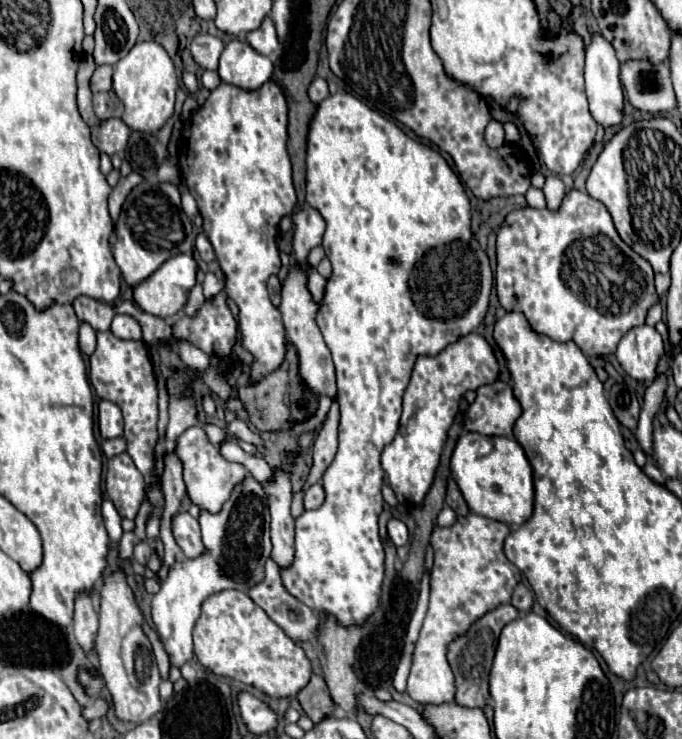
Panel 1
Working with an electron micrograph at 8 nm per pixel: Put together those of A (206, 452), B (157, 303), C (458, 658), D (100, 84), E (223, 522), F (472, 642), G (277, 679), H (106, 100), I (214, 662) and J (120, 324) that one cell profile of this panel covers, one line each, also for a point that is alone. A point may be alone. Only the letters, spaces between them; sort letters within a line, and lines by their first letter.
A
B
C F
D
E
G I
H
J

